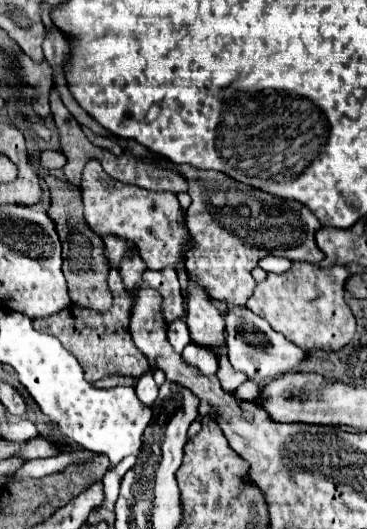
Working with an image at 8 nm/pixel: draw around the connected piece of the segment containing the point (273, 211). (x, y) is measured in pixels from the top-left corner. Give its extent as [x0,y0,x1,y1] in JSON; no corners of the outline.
[178,166,322,306]

